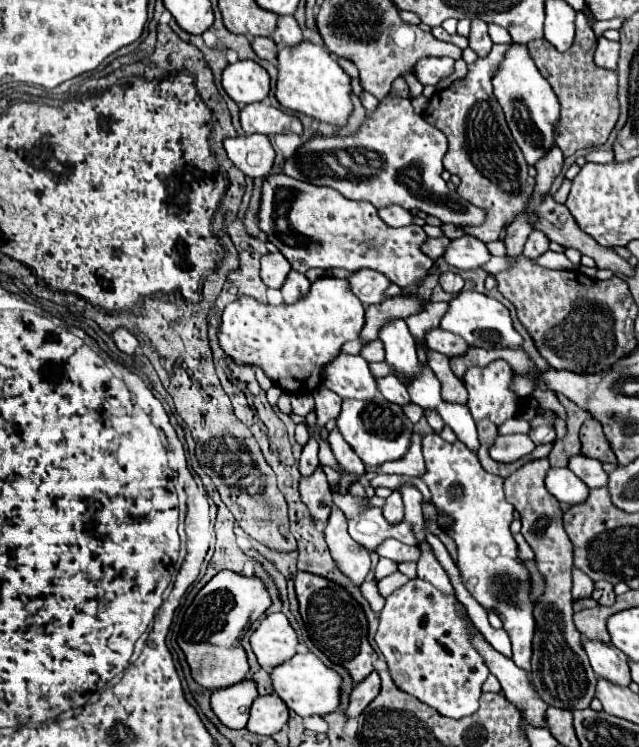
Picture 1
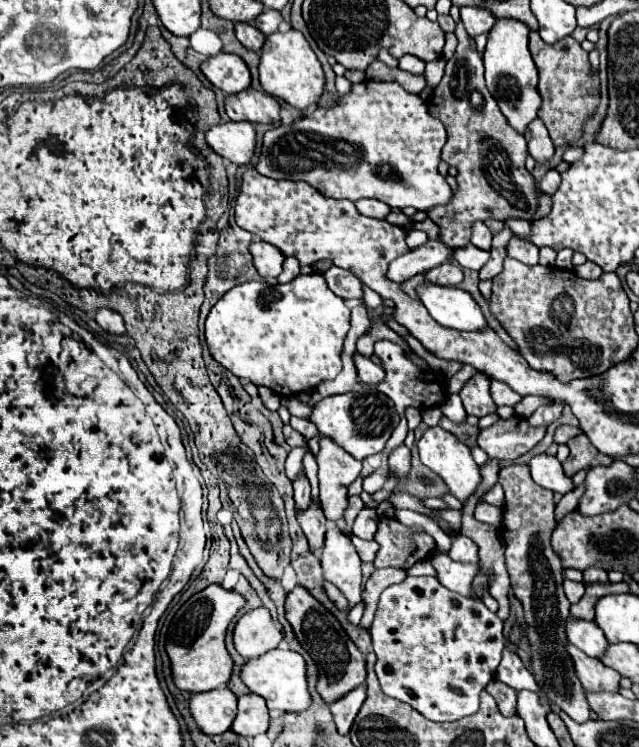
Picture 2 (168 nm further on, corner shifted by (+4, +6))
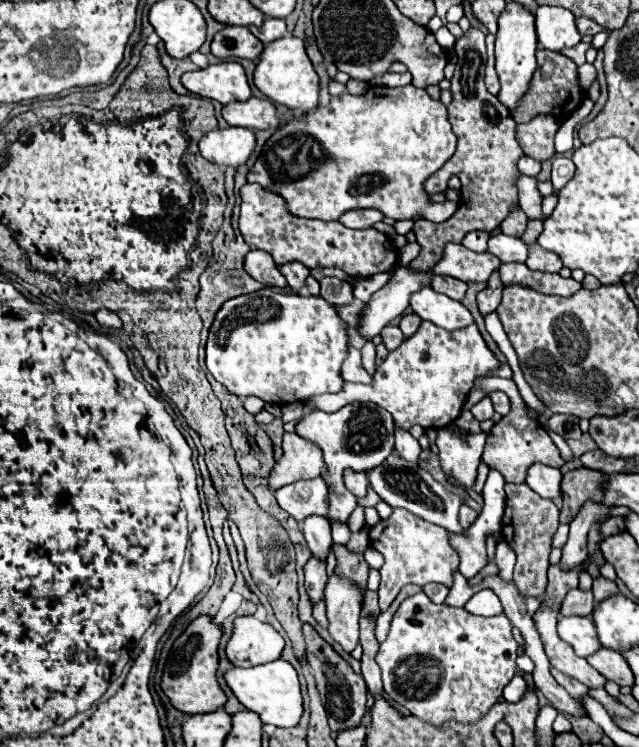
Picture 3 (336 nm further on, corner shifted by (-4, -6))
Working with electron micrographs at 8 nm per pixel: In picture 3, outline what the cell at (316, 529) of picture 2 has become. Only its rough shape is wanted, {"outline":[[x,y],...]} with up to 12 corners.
{"outline":[[312,556],[304,566],[306,592],[322,600],[328,580],[326,560]]}

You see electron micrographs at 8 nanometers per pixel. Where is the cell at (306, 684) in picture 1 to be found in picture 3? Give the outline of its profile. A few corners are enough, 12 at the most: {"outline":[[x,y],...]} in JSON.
{"outline":[[294,666],[232,668],[226,682],[264,724],[302,718]]}

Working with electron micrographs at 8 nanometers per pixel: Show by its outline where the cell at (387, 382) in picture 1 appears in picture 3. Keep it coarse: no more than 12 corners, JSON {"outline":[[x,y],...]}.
{"outline":[[350,346],[342,364],[348,382],[372,384],[374,376],[362,366],[360,350]]}

